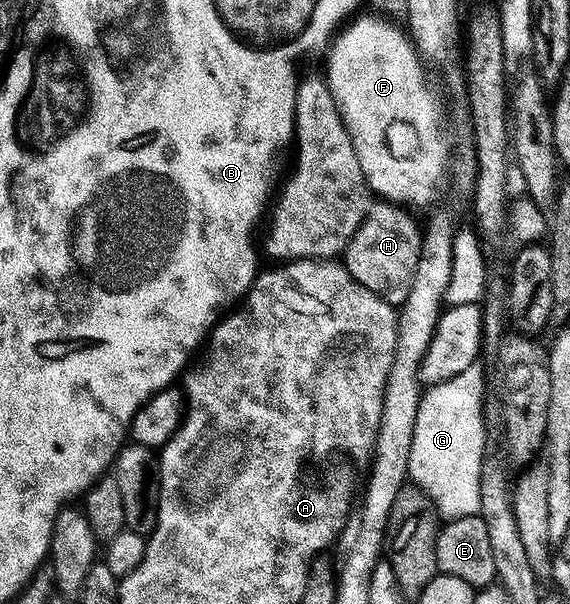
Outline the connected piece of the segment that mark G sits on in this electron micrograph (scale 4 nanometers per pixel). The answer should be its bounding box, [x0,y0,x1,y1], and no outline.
[409,368,485,518]

